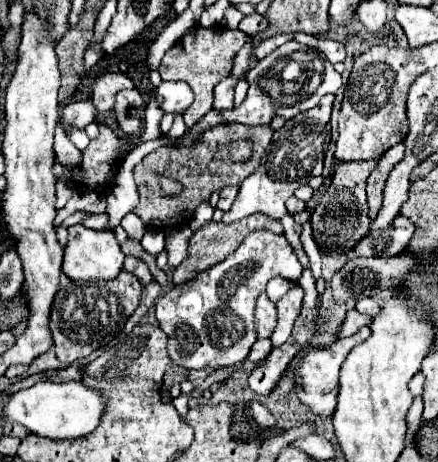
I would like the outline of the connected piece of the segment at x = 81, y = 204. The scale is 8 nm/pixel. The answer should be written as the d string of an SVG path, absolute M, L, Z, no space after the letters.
M76 189L66 206L57 210L54 225L60 225L67 217L74 214L76 211L105 213L106 198L104 196L99 198L97 192L90 190L83 192L83 194L81 191L78 195L78 189Z

